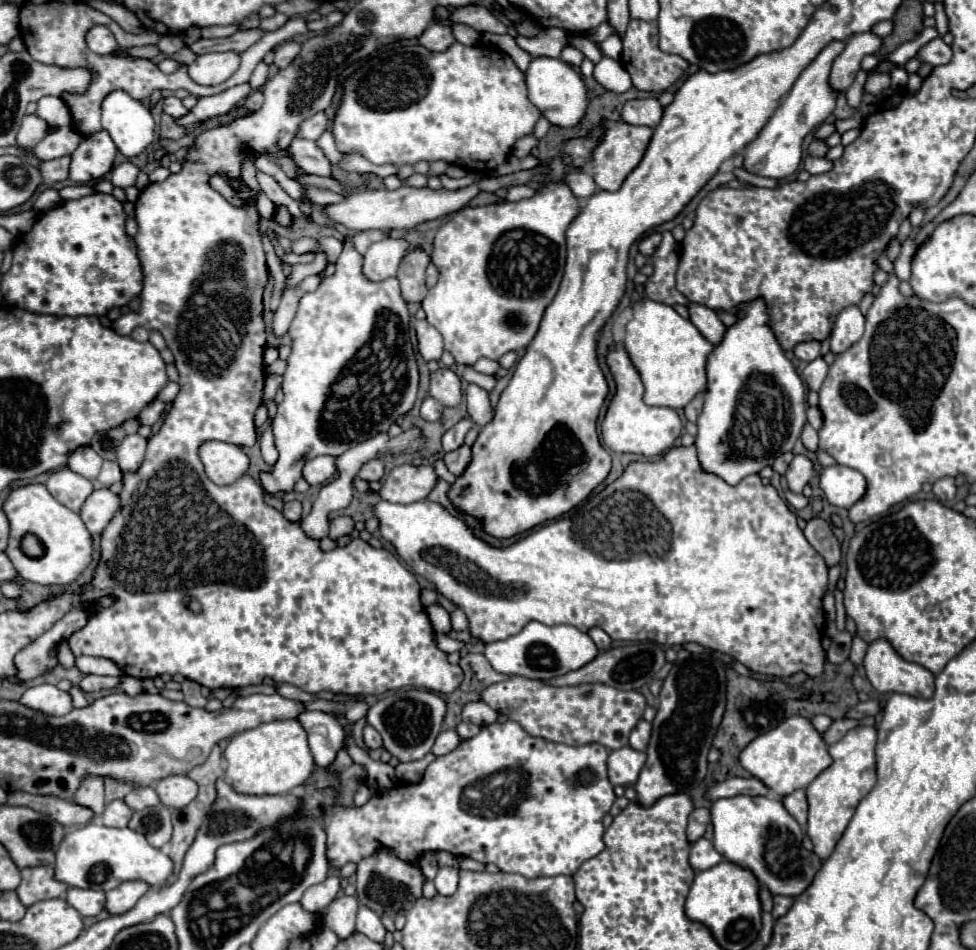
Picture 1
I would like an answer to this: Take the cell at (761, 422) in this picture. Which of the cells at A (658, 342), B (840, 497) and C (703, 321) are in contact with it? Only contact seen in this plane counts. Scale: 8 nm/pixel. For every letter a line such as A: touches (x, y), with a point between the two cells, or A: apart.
A: touches (706, 369)
B: apart
C: touches (722, 337)

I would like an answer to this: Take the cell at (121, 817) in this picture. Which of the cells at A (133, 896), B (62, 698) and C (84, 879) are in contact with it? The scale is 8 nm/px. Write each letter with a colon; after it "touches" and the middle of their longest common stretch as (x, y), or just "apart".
A: apart
B: apart
C: touches (111, 826)

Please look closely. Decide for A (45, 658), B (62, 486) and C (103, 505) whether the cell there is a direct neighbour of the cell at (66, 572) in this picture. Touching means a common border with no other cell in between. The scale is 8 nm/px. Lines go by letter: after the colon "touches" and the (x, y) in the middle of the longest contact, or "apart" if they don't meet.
A: apart
B: touches (57, 500)
C: touches (84, 524)

